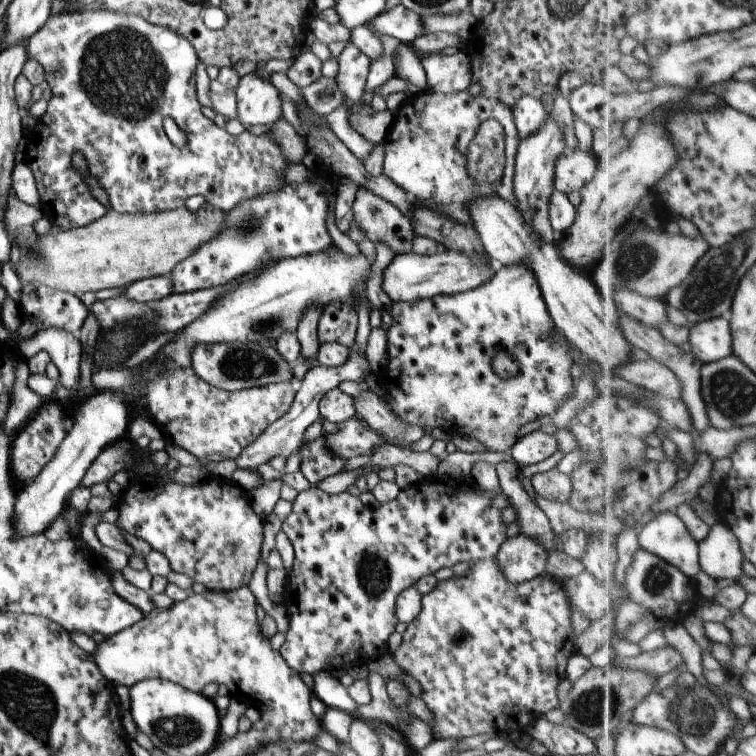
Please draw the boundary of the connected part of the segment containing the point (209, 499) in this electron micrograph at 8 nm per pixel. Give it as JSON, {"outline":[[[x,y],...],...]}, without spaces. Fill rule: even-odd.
{"outline":[[[143,474],[131,478],[131,482],[121,493],[116,509],[116,526],[146,540],[154,550],[162,552],[174,572],[187,574],[194,582],[204,584],[208,591],[232,591],[250,584],[261,556],[265,520],[252,508],[248,510],[248,502],[234,486],[234,482],[214,476],[198,484],[187,485],[163,481],[154,474]]]}

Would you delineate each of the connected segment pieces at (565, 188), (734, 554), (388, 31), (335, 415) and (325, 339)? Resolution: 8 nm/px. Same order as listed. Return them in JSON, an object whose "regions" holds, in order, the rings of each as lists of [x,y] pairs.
{"regions":[[[[565,147],[556,159],[554,189],[570,194],[590,182],[597,171],[598,152],[588,148],[571,149]]],[[[723,521],[712,527],[709,538],[703,540],[700,546],[703,570],[711,577],[717,580],[733,579],[737,582],[744,576],[744,562],[746,562],[747,556],[744,554],[743,545],[736,533]]],[[[402,3],[373,18],[372,28],[384,36],[396,38],[398,43],[408,45],[412,45],[415,38],[426,34],[422,28],[421,16],[404,8]]],[[[339,387],[329,390],[320,401],[319,414],[326,422],[342,424],[357,415],[351,395],[342,392]]],[[[332,302],[323,308],[316,336],[320,344],[343,344],[350,348],[356,340],[358,313],[352,306]]]]}

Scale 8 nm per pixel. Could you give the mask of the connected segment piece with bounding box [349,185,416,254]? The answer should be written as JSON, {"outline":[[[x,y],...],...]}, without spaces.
{"outline":[[[358,185],[349,217],[356,220],[357,226],[364,232],[374,244],[384,242],[394,254],[402,254],[412,252],[412,240],[416,238],[415,232],[412,230],[412,223],[406,214],[402,214],[394,204],[390,204],[388,200],[380,198],[364,186]]]}

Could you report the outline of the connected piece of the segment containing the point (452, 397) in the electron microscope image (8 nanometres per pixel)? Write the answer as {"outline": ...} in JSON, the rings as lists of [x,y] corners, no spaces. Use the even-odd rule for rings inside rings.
{"outline":[[[508,264],[508,266],[499,266],[494,276],[484,284],[473,288],[469,291],[464,291],[458,294],[447,294],[433,296],[426,300],[419,300],[416,302],[393,302],[390,308],[392,314],[392,326],[388,328],[387,344],[388,344],[388,366],[380,373],[375,373],[376,382],[380,386],[384,386],[388,393],[388,402],[392,406],[394,414],[404,420],[406,424],[414,424],[421,429],[424,428],[438,428],[445,430],[450,435],[463,435],[476,438],[490,452],[509,452],[514,446],[518,436],[519,429],[528,422],[534,422],[538,418],[550,416],[564,404],[568,395],[574,390],[574,380],[570,376],[570,368],[572,368],[572,354],[570,354],[570,343],[567,338],[556,334],[556,328],[550,322],[549,312],[544,302],[538,280],[534,276],[534,272],[528,268],[526,264]],[[496,352],[510,352],[512,358],[516,358],[516,362],[520,364],[520,374],[516,374],[514,378],[500,378],[494,370],[492,370],[492,358],[496,356]]]}

